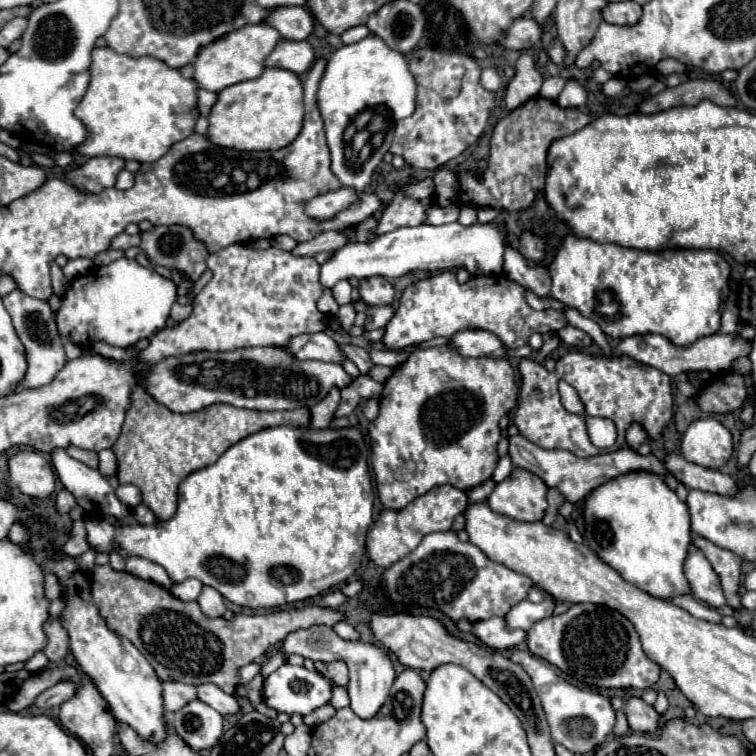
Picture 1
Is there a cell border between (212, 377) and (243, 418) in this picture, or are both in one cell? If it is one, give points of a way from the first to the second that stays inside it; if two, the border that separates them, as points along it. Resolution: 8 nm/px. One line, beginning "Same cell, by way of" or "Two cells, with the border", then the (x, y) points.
Two cells, with the border (168, 409), (173, 413), (182, 414), (200, 411), (216, 404), (229, 404), (233, 405), (233, 407), (268, 412), (297, 409)

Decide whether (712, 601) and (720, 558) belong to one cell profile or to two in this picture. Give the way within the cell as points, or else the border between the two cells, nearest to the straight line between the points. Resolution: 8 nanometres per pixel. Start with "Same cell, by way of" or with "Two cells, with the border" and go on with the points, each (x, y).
Two cells, with the border (692, 547), (703, 552), (713, 571), (719, 576), (723, 595), (726, 599), (726, 607)

